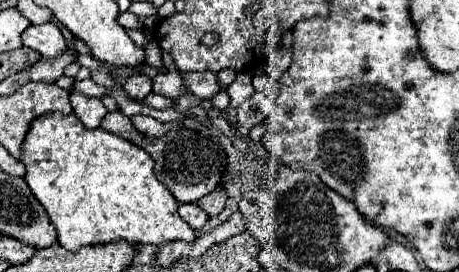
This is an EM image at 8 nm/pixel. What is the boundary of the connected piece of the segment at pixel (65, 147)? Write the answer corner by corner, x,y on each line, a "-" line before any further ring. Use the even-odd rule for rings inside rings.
43,114
31,122
31,132
23,142
23,164
27,168
25,182
35,198
47,210
57,228
59,244
71,252
83,246
103,246
109,242
125,240
129,244
165,244
171,240
193,242
195,232
179,216
179,202
155,176
155,160
125,138
103,128
89,130
75,114

